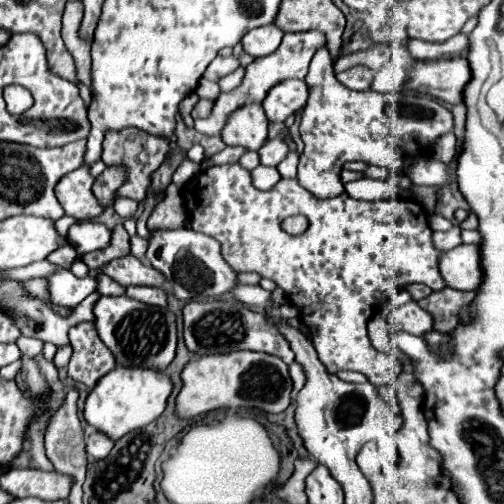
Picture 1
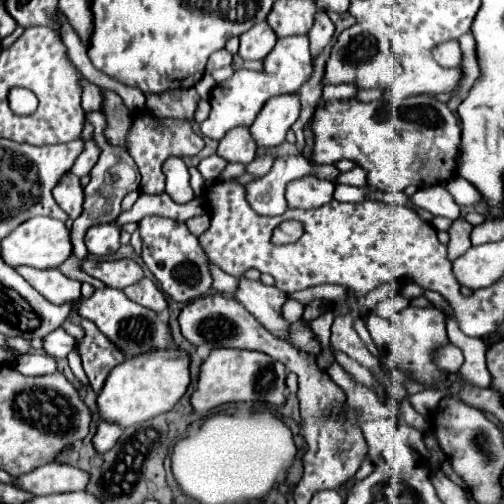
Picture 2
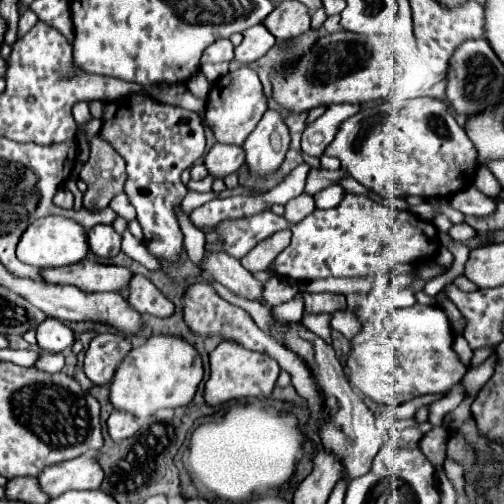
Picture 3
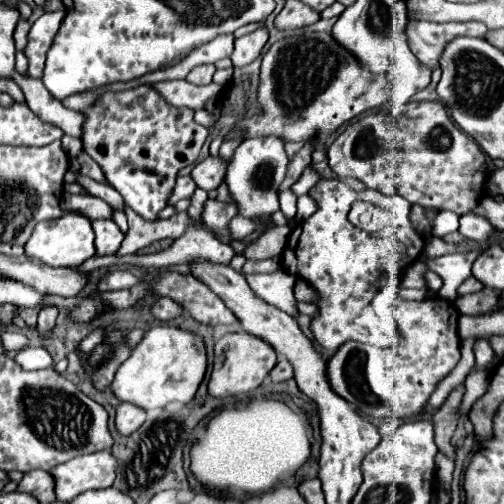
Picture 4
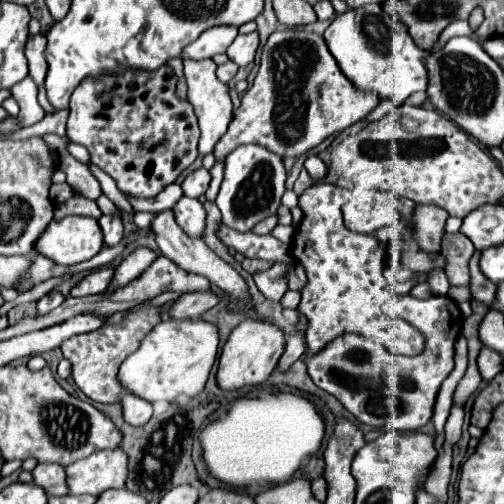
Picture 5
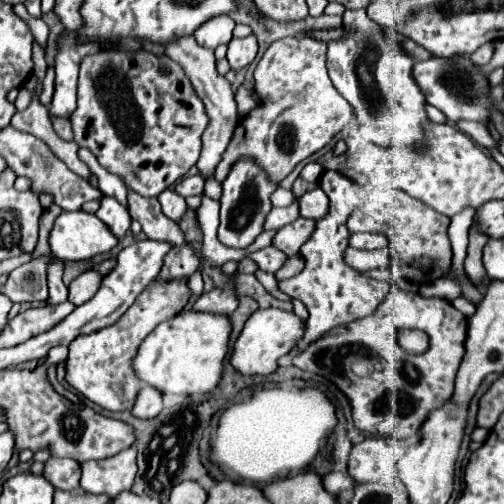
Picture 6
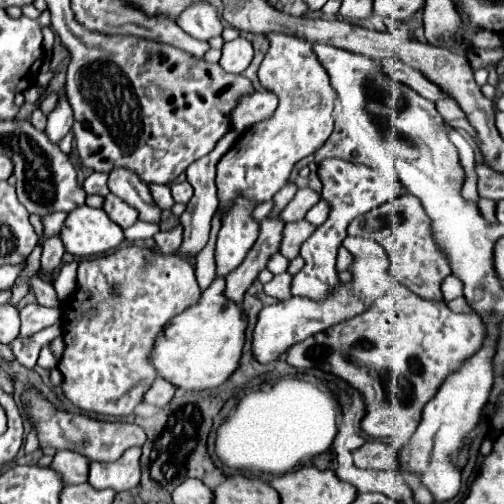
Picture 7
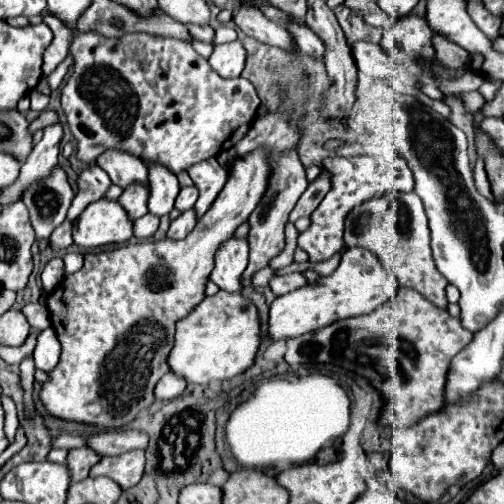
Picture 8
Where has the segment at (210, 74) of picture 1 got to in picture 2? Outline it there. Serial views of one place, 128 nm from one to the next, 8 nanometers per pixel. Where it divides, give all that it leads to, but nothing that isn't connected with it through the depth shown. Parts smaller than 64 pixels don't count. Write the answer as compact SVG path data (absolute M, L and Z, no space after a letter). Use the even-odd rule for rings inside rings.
M226 48L216 50L216 52L208 58L208 70L224 68L224 66L230 66L230 64L232 64L232 54L230 54Z

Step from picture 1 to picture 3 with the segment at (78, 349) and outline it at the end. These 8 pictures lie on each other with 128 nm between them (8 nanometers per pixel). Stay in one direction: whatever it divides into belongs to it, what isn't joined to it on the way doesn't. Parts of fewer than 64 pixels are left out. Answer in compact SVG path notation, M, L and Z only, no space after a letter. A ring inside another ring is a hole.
M118 334L96 336L86 350L86 358L84 358L86 376L98 386L108 384L112 380L118 364L124 360L124 356L132 348L134 348L134 344L126 336L118 336Z

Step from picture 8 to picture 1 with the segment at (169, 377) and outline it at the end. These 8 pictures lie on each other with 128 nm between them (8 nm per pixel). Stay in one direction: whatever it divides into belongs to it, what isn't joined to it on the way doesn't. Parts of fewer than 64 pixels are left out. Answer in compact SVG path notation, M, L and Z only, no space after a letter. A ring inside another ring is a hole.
M92 432L88 436L86 442L86 452L94 458L94 460L102 460L104 456L108 456L108 452L114 448L114 442L104 434L104 432Z

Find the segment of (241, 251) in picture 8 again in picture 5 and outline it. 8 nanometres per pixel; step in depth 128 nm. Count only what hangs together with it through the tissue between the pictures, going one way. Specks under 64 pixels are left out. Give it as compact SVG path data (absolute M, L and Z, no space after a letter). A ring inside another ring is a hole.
M256 144L236 148L224 162L224 180L216 198L216 206L222 214L222 224L238 232L250 232L260 220L276 214L280 198L284 194L284 180L286 170L280 156Z

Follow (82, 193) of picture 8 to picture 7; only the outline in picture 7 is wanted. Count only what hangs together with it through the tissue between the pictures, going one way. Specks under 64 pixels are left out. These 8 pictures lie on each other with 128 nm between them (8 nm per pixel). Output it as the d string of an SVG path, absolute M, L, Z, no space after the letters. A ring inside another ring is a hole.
M92 172L92 174L84 180L82 188L84 188L88 194L102 194L102 196L108 196L106 180L108 180L108 176L106 176L104 172ZM56 212L52 216L44 216L44 220L42 220L42 224L44 224L44 240L48 236L52 236L52 232L60 232L66 216L68 216L66 212Z

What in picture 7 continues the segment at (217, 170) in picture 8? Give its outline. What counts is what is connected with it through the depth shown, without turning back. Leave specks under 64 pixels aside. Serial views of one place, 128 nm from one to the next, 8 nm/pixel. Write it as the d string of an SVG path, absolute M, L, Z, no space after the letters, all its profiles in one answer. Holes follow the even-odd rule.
M230 130L230 132L216 144L216 148L214 148L208 156L196 160L196 162L190 164L188 170L186 170L188 182L190 182L192 188L194 188L194 196L192 196L192 200L188 202L184 214L180 216L180 222L184 224L184 244L180 246L178 254L196 256L196 254L206 246L206 242L208 242L210 222L212 222L212 216L214 216L214 212L216 212L216 208L218 208L218 196L216 196L216 184L214 184L214 178L216 178L216 164L218 164L218 160L234 146L234 140L236 140L236 132Z

